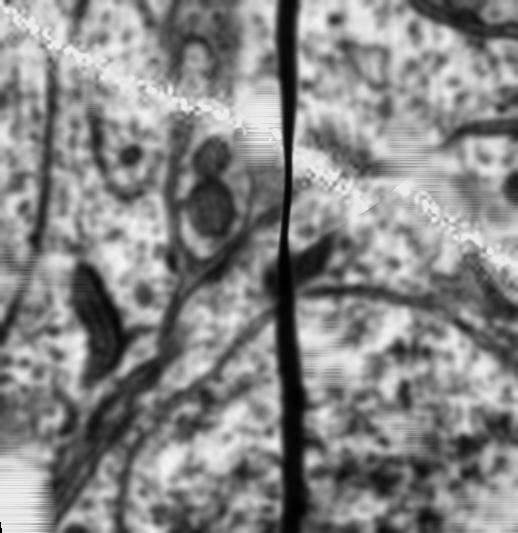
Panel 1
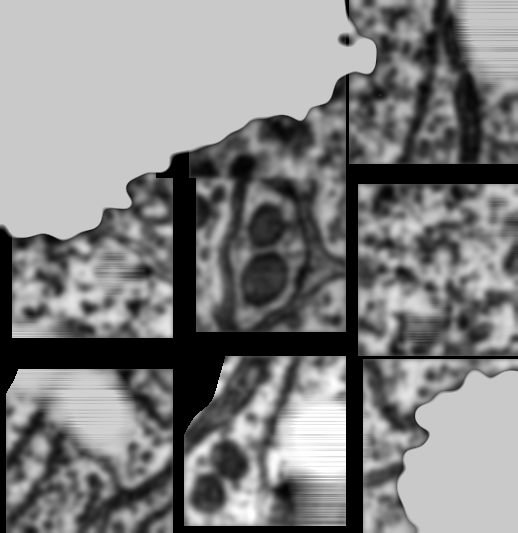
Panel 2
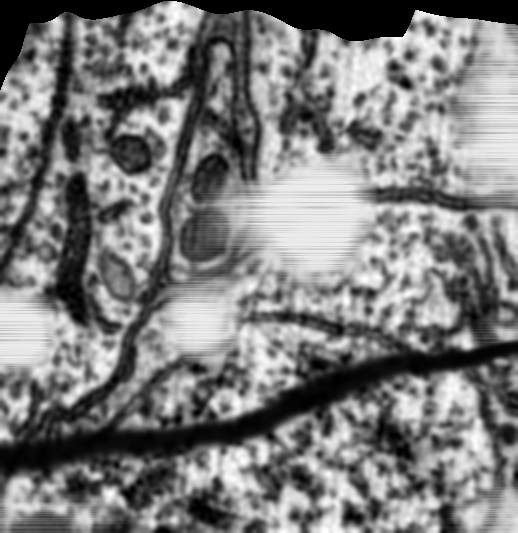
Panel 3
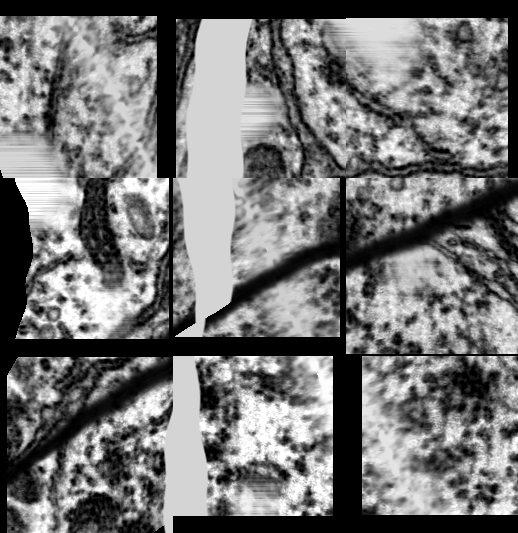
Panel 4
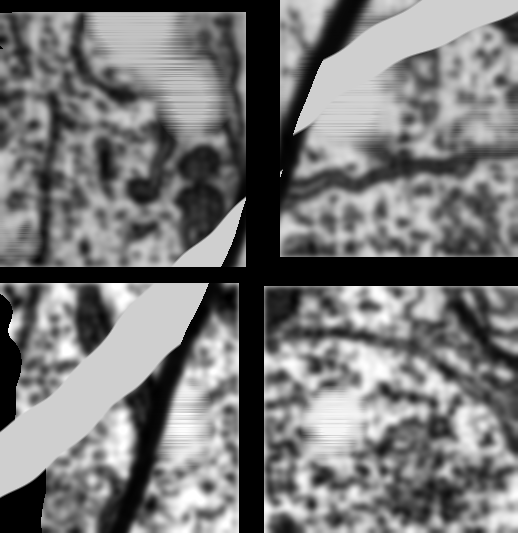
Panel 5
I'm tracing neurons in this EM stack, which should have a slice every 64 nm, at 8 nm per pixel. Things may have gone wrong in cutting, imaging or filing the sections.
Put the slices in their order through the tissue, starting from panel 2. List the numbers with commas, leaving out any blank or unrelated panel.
2, 3, 4, 5, 1

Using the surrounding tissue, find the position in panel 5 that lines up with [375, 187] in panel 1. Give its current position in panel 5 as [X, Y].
[418, 181]

